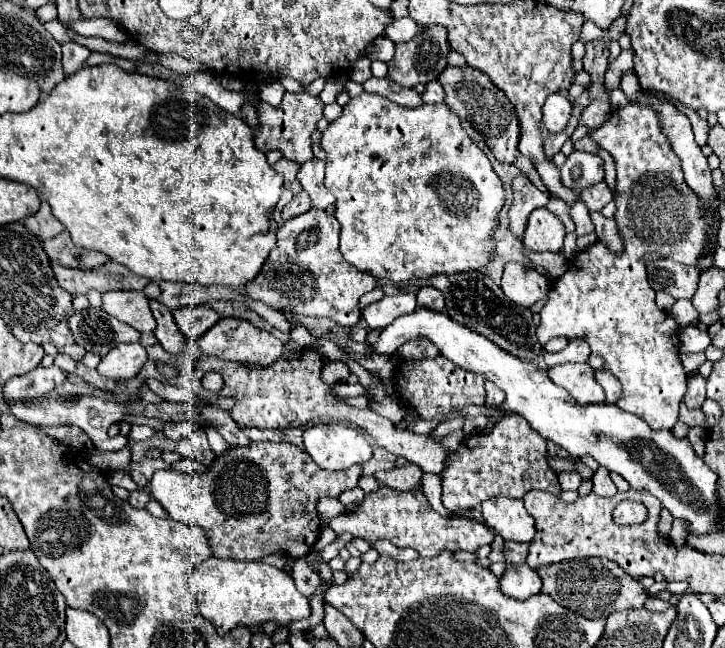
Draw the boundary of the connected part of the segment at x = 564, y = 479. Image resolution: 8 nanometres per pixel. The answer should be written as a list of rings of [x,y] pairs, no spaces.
[[[561,473],[559,483],[565,491],[577,491],[581,485],[581,475],[579,473]]]

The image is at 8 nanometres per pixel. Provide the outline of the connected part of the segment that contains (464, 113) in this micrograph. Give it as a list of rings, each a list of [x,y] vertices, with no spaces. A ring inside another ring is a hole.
[[[447,67],[439,75],[439,83],[445,87],[447,93],[447,107],[459,115],[461,119],[467,119],[485,139],[487,147],[495,155],[499,163],[513,165],[517,159],[517,139],[521,137],[521,127],[517,123],[517,113],[513,111],[513,103],[505,97],[505,93],[497,87],[493,87],[491,79],[473,69],[473,67]]]

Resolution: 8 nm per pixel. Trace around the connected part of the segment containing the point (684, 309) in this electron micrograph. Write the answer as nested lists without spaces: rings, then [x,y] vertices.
[[[685,299],[675,301],[675,305],[671,309],[671,315],[673,315],[673,319],[677,319],[679,327],[685,327],[685,325],[689,325],[689,323],[693,323],[697,319],[695,307],[691,305],[691,301],[685,301]]]

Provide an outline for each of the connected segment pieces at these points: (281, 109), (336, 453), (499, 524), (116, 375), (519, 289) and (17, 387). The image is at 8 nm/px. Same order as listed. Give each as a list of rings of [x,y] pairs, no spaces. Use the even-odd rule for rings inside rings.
[[[285,91],[283,101],[279,107],[273,107],[269,103],[259,103],[257,107],[259,115],[259,127],[255,129],[255,145],[259,151],[269,153],[273,149],[285,153],[285,159],[307,163],[313,159],[313,149],[311,149],[311,135],[317,129],[317,121],[323,117],[323,103],[319,97],[313,97],[309,93],[289,93]]]
[[[341,423],[313,425],[305,431],[303,443],[311,459],[327,471],[343,471],[371,459],[367,439],[357,429]]]
[[[493,497],[483,503],[483,519],[493,527],[505,541],[527,543],[533,539],[535,521],[525,511],[521,499]]]
[[[121,343],[101,359],[97,371],[111,379],[131,379],[141,371],[145,361],[147,351],[141,343]]]
[[[507,263],[501,279],[501,289],[513,303],[531,307],[549,293],[549,281],[535,269],[519,263]]]
[[[57,365],[35,367],[27,375],[19,375],[19,377],[9,379],[3,385],[3,393],[5,393],[5,399],[25,401],[25,399],[43,397],[43,395],[51,393],[55,387],[63,385],[65,381],[67,381],[67,373]]]

